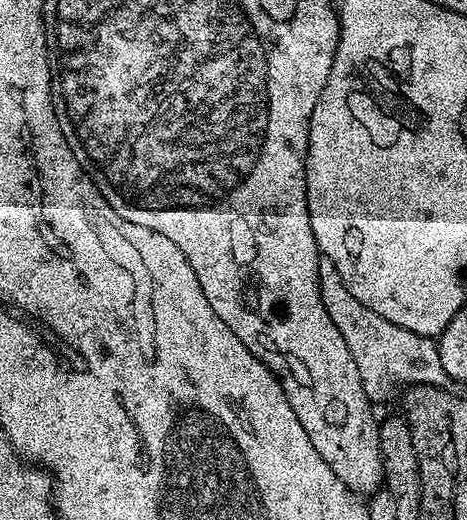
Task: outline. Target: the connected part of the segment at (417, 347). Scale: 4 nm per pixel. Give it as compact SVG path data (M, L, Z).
M319 257L318 283L320 300L324 300L324 312L328 312L332 324L340 328L340 336L344 336L348 352L352 352L352 360L356 360L356 369L360 372L364 392L369 396L371 403L378 404L389 396L390 382L403 382L403 387L406 388L447 385L448 379L444 372L444 364L440 364L440 352L435 339L425 338L416 332L408 332L408 328L400 328L400 324L384 320L380 312L364 308L364 304L360 304L360 300L356 300L356 296L348 292L332 260Z

